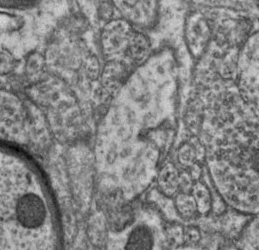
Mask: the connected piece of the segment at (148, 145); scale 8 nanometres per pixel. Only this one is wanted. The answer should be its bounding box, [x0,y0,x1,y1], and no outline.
[93,46,177,202]

